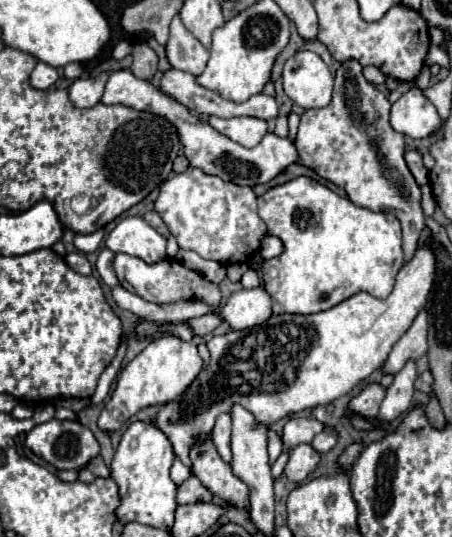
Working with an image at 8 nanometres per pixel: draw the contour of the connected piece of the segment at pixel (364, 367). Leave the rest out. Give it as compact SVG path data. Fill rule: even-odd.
M420 246L416 256L398 272L394 290L386 300L358 292L318 314L272 316L256 328L230 330L224 336L210 338L208 366L200 370L178 402L168 402L158 410L152 424L168 436L174 454L190 468L192 446L204 442L216 418L230 414L234 404L244 406L262 426L320 404L330 404L384 364L392 344L424 308L432 290L432 272L436 272L432 248Z

